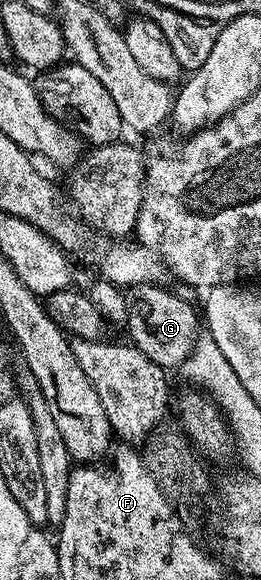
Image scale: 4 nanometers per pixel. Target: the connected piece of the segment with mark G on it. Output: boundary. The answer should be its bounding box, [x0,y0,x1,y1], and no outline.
[125,285,200,368]

